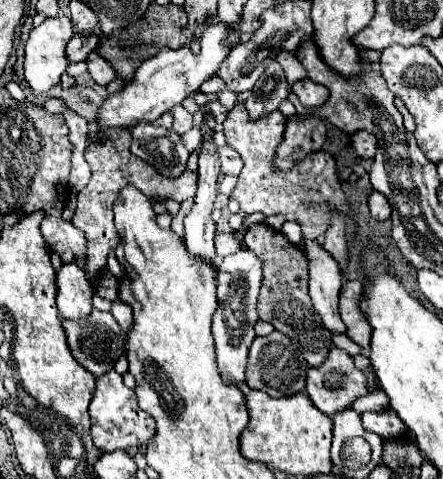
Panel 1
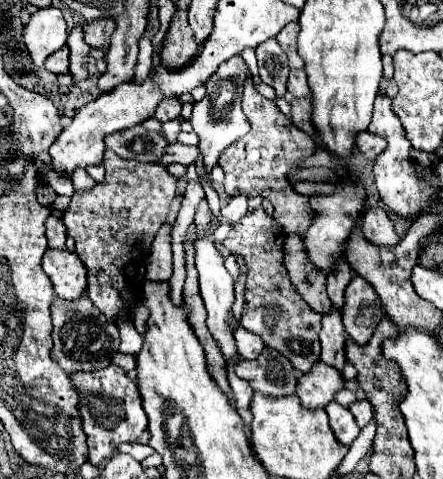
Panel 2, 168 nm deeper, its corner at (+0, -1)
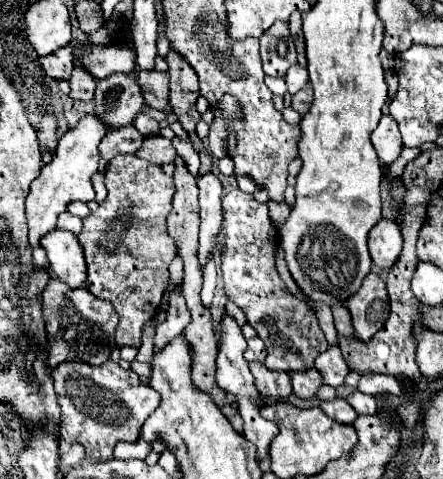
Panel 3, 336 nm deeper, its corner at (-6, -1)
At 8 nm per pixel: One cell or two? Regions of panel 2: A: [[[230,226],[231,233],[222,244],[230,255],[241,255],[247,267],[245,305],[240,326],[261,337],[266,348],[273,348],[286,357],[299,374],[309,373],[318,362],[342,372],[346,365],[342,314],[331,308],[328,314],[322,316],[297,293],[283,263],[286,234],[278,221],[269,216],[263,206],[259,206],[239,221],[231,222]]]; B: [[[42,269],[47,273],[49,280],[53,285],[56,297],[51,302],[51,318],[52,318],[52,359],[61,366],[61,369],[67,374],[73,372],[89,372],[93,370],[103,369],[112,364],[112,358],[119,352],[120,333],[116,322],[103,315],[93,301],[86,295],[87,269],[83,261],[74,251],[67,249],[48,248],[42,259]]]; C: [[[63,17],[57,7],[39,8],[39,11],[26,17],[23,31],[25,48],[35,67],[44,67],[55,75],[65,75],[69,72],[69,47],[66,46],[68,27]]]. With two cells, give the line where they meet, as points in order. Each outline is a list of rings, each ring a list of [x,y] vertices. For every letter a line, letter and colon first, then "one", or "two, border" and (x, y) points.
A: two, border (322, 316), (321, 327), (317, 335), (320, 346), (318, 361)
B: two, border (85, 295), (71, 300), (56, 296)
C: two, border (65, 46), (63, 45), (53, 52), (44, 61), (44, 66)

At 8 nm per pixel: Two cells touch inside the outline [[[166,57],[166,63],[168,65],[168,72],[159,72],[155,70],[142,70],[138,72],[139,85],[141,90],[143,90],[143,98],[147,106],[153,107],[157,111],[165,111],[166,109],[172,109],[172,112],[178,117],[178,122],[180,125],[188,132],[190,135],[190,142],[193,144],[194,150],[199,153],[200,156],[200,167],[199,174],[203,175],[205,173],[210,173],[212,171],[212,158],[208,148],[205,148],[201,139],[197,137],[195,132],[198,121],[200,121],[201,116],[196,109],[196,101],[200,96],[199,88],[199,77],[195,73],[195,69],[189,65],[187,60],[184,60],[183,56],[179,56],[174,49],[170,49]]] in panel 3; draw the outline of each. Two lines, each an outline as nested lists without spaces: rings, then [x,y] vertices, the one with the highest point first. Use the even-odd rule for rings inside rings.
[[[170,49],[168,53],[166,63],[170,76],[170,109],[178,117],[180,125],[190,135],[190,142],[194,150],[199,153],[201,165],[198,175],[210,173],[213,160],[208,148],[205,148],[195,132],[195,125],[201,119],[196,109],[196,101],[200,96],[199,77],[188,61],[184,60],[183,56],[179,56],[174,49]]]
[[[142,70],[138,72],[137,82],[143,90],[143,98],[147,106],[163,112],[169,107],[171,108],[170,76],[168,72]]]

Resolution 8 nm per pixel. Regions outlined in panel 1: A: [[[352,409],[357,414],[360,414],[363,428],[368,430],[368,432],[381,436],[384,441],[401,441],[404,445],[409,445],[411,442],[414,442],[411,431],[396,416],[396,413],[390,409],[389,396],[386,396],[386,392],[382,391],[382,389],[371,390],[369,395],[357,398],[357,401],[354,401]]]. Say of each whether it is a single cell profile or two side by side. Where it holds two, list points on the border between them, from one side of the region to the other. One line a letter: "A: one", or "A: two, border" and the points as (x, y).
A: two, border (389, 410), (380, 412), (367, 410), (360, 414)

